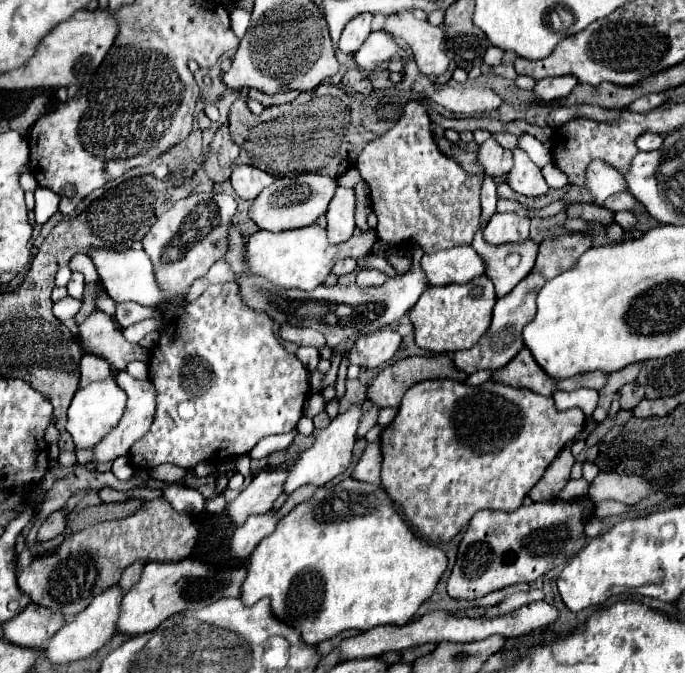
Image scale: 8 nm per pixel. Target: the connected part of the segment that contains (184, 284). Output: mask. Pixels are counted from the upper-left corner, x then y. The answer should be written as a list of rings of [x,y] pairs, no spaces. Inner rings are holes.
[[[192,193],[158,217],[142,239],[142,245],[152,259],[160,287],[166,287],[166,291],[188,291],[194,279],[206,275],[208,269],[226,255],[228,229],[234,213],[236,201],[226,193]]]

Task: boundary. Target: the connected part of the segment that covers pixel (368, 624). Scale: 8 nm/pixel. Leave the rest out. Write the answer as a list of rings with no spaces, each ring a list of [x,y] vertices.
[[[346,479],[332,489],[316,489],[308,501],[296,505],[280,519],[272,535],[256,545],[246,563],[248,573],[242,583],[240,599],[250,607],[268,597],[278,621],[298,629],[306,645],[318,645],[346,629],[368,631],[378,625],[408,623],[422,601],[434,593],[446,565],[444,551],[420,541],[408,529],[382,487],[370,487],[370,483]]]

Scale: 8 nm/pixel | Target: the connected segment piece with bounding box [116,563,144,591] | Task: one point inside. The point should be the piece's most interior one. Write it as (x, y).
(130, 575)

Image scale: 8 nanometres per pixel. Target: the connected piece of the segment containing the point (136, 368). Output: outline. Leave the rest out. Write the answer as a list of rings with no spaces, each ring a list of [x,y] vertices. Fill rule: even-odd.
[[[132,361],[128,363],[128,369],[126,369],[132,377],[138,377],[138,379],[148,379],[148,365],[144,361]]]

